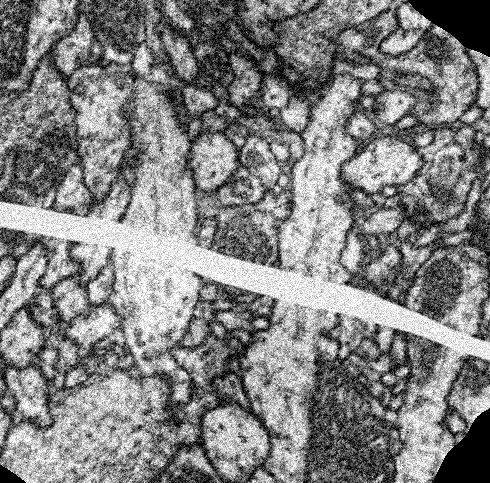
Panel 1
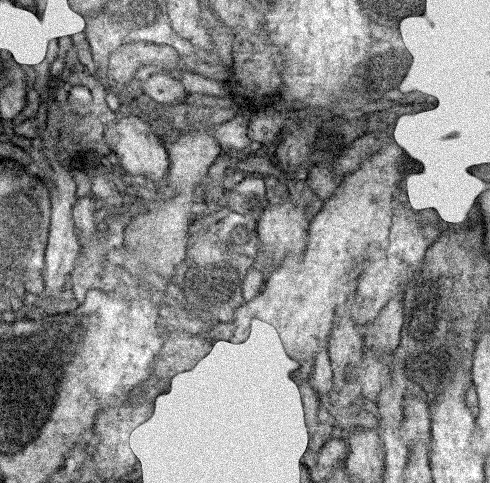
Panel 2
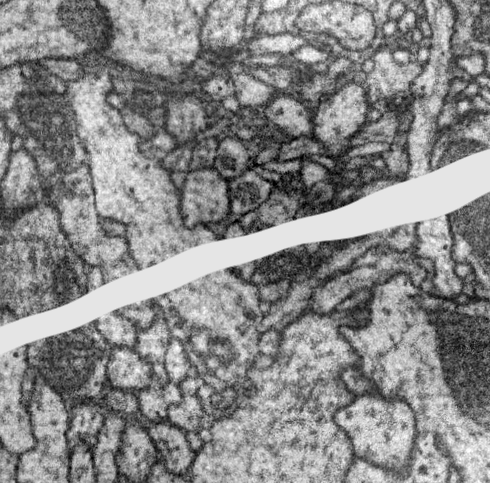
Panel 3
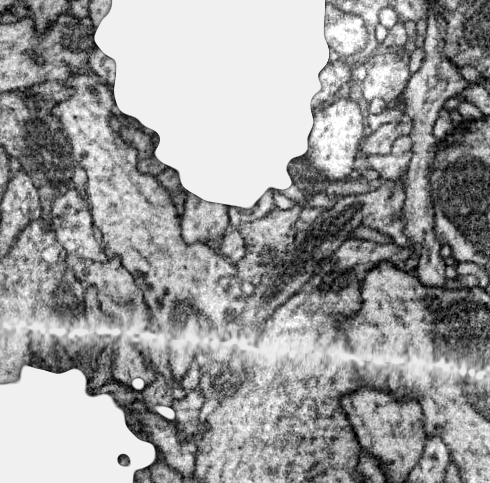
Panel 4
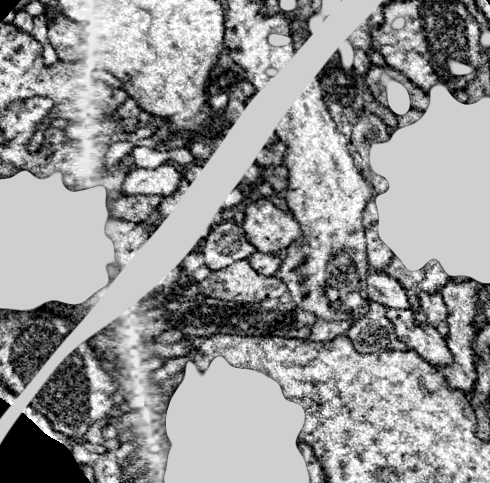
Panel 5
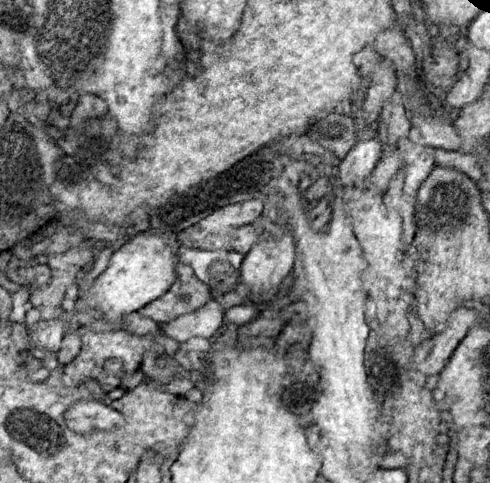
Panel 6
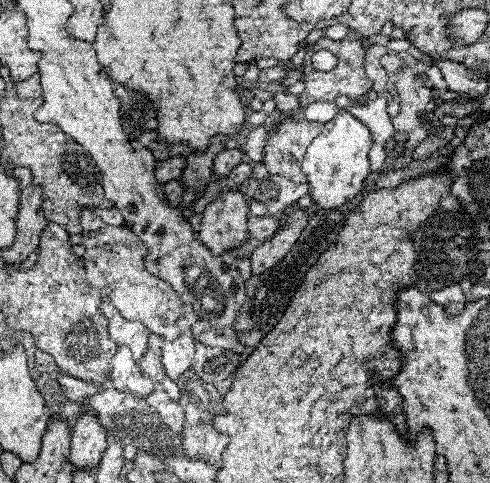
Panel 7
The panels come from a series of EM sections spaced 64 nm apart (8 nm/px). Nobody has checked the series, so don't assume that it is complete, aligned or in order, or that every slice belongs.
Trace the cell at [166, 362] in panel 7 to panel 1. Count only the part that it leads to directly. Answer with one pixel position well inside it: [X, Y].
[99, 290]

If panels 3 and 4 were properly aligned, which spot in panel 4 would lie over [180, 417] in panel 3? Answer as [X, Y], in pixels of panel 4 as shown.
[183, 406]

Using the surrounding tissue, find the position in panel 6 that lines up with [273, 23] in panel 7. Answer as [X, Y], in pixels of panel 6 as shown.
[147, 422]

